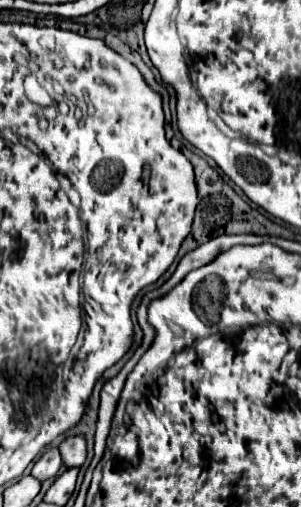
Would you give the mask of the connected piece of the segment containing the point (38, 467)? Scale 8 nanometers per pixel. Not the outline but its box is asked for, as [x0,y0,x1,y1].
[32,448,62,480]

